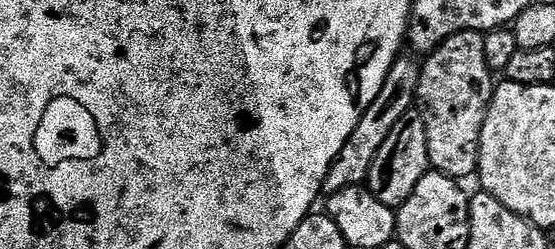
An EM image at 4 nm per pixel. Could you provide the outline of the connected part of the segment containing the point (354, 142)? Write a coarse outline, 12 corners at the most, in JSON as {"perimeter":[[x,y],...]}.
{"perimeter":[[385,80],[333,160],[324,195],[362,187],[415,93]]}

